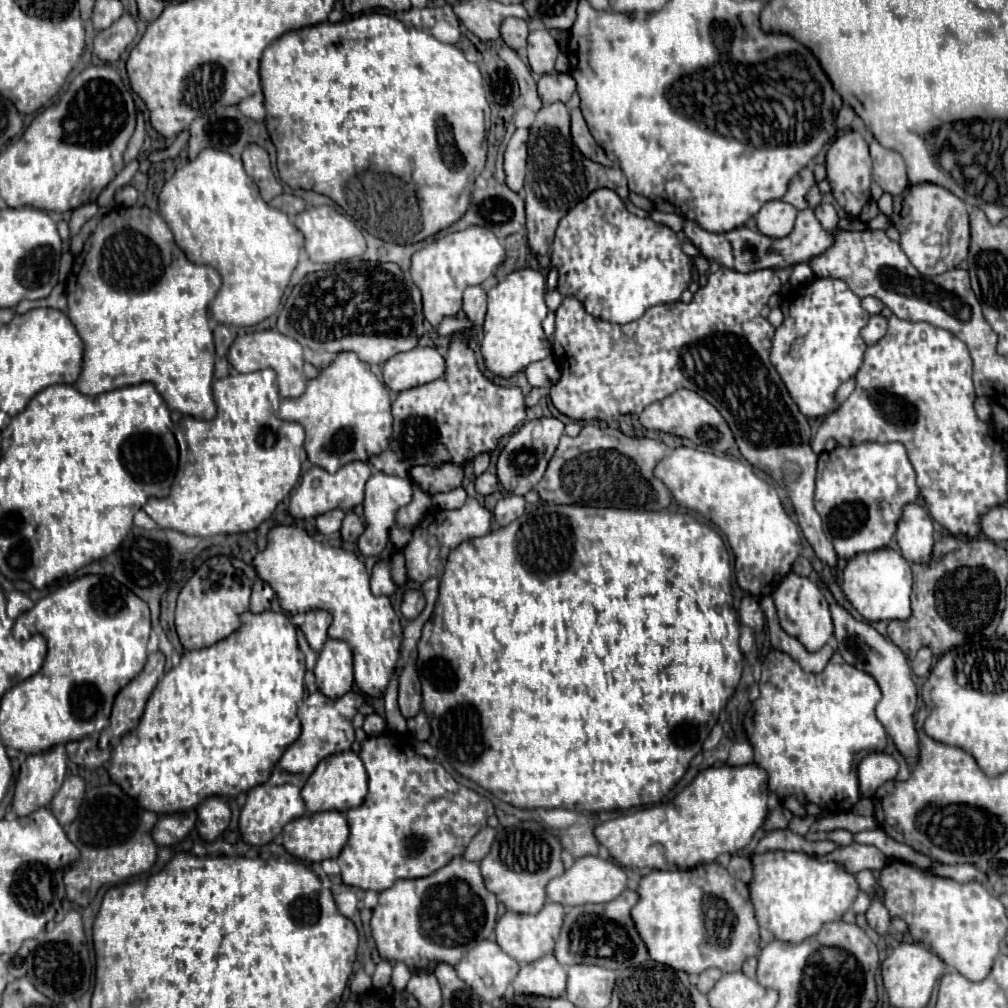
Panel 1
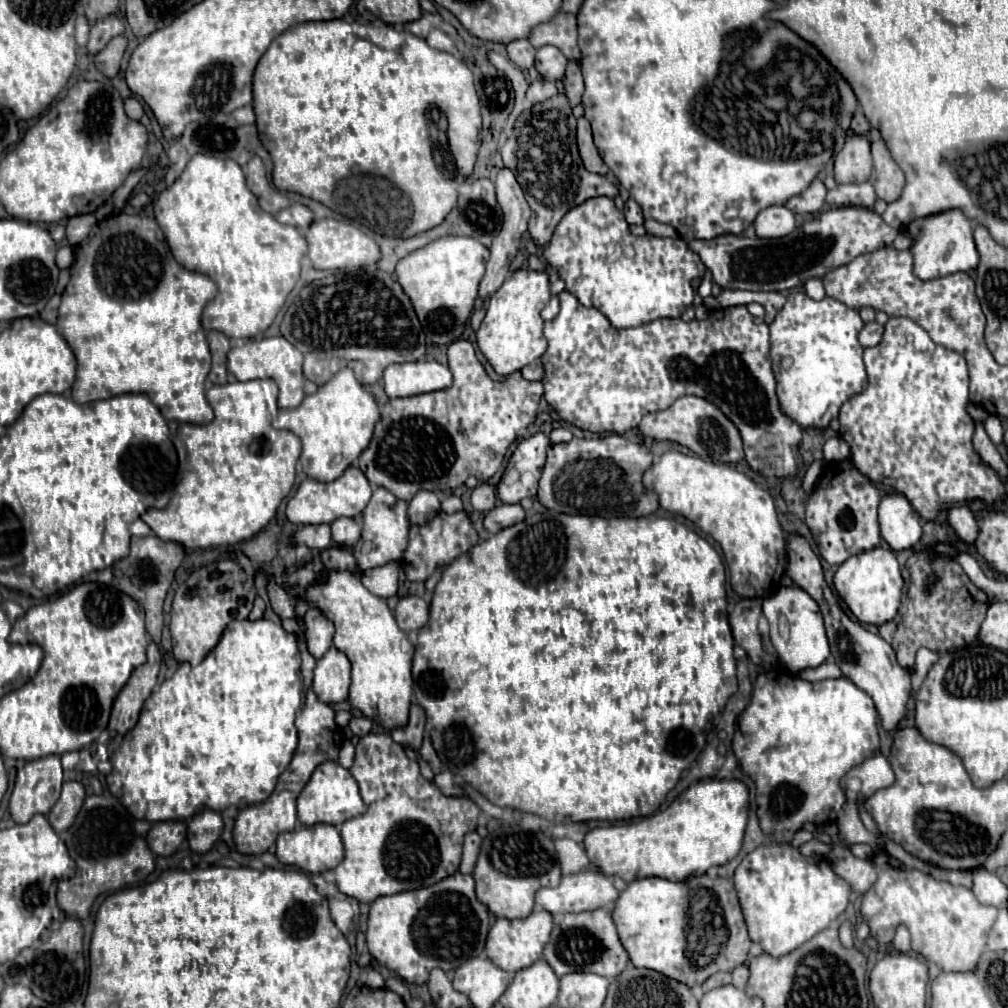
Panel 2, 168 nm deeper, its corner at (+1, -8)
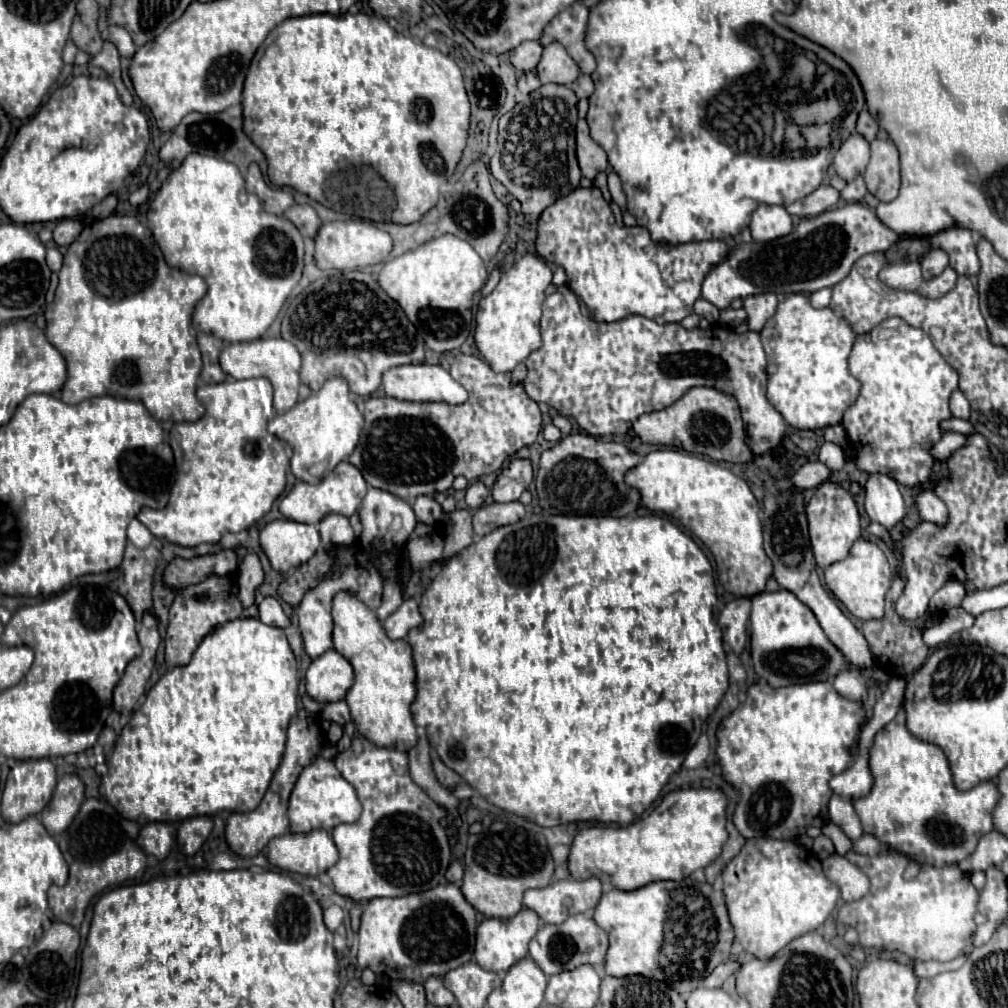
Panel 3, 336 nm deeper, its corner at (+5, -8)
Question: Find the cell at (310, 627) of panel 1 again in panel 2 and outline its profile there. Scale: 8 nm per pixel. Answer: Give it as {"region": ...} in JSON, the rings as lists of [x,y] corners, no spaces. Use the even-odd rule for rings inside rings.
{"region":[[[308,608],[308,612],[304,614],[304,624],[306,624],[304,636],[308,652],[318,660],[332,646],[334,624],[326,620],[316,608]]]}

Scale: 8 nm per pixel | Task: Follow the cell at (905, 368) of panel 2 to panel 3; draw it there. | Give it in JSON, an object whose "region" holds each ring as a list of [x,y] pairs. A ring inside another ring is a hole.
{"region":[[[888,318],[868,334],[856,336],[848,370],[862,382],[858,400],[842,418],[858,468],[868,474],[886,472],[908,488],[932,480],[930,448],[944,434],[940,422],[952,416],[948,400],[958,388],[958,374],[942,360],[930,336],[902,318]]]}

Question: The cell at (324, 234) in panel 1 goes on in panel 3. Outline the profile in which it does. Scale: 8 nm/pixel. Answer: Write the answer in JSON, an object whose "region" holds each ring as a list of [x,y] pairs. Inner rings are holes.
{"region":[[[338,220],[338,222],[326,222],[318,230],[316,240],[316,264],[322,270],[354,270],[362,266],[374,266],[384,262],[392,252],[392,236],[384,230],[380,230],[372,222],[362,220]]]}

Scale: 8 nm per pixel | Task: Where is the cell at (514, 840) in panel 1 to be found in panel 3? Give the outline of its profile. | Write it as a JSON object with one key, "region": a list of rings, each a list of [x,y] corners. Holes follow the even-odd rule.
{"region":[[[494,822],[476,836],[468,836],[464,854],[464,898],[486,918],[510,918],[522,908],[522,894],[528,888],[546,888],[552,882],[554,862],[546,840],[512,822]]]}

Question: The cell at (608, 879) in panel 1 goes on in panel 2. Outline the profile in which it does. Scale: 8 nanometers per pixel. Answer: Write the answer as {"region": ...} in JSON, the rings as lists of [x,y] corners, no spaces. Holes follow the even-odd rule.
{"region":[[[580,870],[570,876],[562,876],[560,884],[554,888],[540,888],[536,892],[536,904],[548,910],[550,914],[568,914],[568,912],[584,912],[584,910],[604,910],[613,911],[615,902],[618,900],[620,892],[614,888],[612,878],[598,872],[598,870]]]}

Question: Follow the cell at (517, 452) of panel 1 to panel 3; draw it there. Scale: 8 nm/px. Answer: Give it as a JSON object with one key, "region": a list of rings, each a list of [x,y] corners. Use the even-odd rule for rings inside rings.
{"region":[[[520,458],[510,460],[510,464],[498,474],[498,480],[494,484],[496,502],[518,500],[520,494],[530,486],[530,482],[532,482],[530,460],[520,460]]]}

